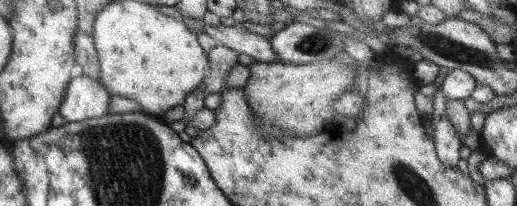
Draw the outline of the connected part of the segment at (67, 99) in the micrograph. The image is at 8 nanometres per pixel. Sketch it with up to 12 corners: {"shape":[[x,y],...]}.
{"shape":[[78,76],[67,85],[59,113],[80,122],[109,113],[112,94]]}

